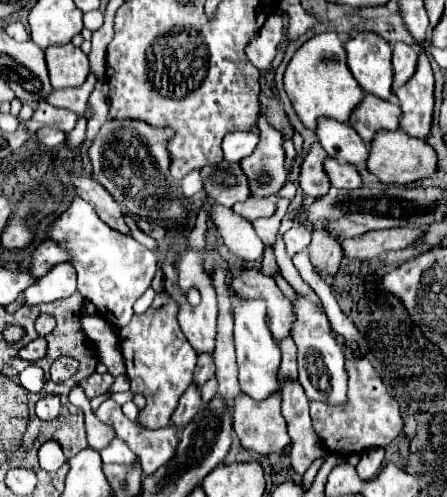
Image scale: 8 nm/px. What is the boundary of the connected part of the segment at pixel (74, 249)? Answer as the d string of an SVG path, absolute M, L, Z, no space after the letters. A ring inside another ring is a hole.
M75 197L71 207L47 229L47 235L49 239L63 243L63 247L73 253L73 267L77 269L79 277L77 289L85 299L95 303L99 315L109 321L109 325L127 325L133 317L133 309L134 313L141 315L151 307L155 291L149 285L157 271L155 255L135 239L103 223L87 201Z

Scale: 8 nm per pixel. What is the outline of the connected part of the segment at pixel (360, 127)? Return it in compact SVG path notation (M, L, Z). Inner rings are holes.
M365 95L363 103L351 115L351 127L365 143L371 143L377 131L397 131L401 107L397 103L379 101L379 97Z

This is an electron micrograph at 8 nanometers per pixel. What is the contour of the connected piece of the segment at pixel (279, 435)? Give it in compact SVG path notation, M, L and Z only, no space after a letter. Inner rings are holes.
M273 393L265 401L253 401L247 395L241 395L235 399L233 429L245 449L255 451L259 455L271 455L271 453L281 453L291 443L287 433L287 423L283 421L279 405L281 405L281 393Z

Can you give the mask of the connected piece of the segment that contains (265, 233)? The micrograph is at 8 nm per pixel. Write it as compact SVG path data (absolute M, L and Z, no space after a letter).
M279 199L277 201L277 213L273 217L267 217L267 219L255 219L253 221L253 227L257 231L259 237L263 237L263 243L265 245L275 245L275 235L279 231L279 221L285 217L287 213L287 207L289 207L289 199Z

